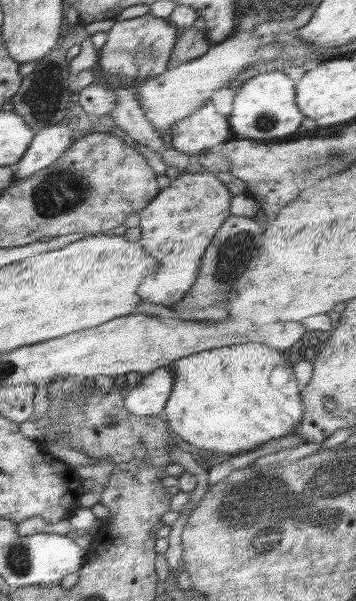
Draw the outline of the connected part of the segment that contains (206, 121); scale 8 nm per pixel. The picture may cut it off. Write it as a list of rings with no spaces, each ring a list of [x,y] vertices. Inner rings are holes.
[[[211,100],[171,125],[173,147],[193,158],[207,148],[225,143],[230,132],[228,118],[216,111]]]

